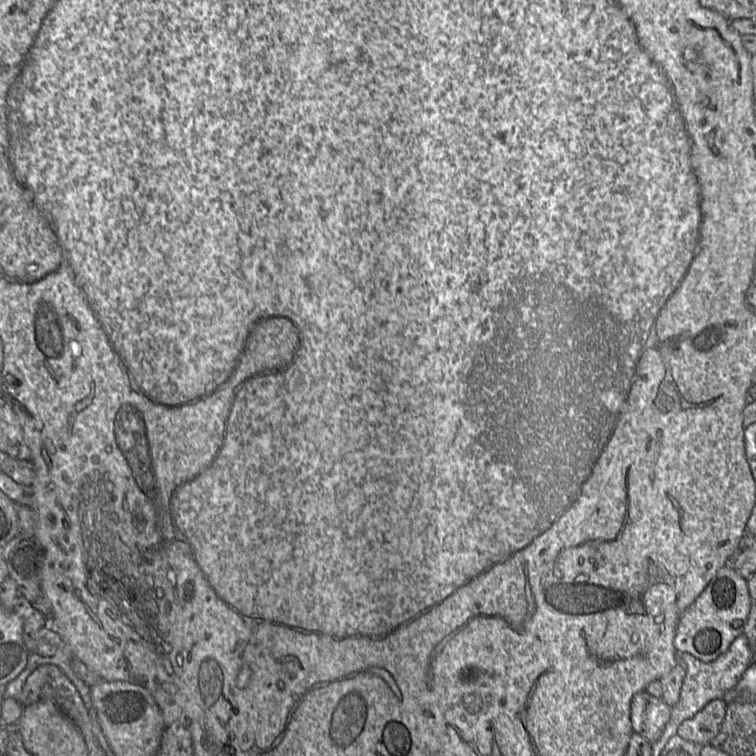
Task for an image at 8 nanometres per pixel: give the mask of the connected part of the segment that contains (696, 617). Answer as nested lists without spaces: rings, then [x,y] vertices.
[[[731,565],[720,568],[703,592],[680,616],[674,637],[677,653],[690,653],[703,662],[715,660],[742,635],[749,610],[747,580]]]

